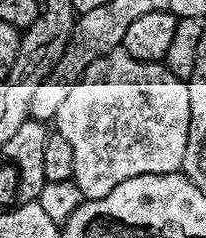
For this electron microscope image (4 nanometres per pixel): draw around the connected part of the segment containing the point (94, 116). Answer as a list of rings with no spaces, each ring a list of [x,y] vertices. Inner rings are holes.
[[[122,47],[113,48],[108,54],[104,54],[96,62],[92,62],[86,68],[86,72],[78,77],[75,84],[71,84],[68,90],[68,98],[64,98],[64,102],[60,105],[60,110],[56,110],[52,124],[63,138],[72,145],[72,154],[74,155],[74,179],[76,186],[80,186],[80,194],[87,200],[95,200],[96,198],[104,198],[104,194],[116,190],[116,186],[120,186],[120,182],[128,182],[128,178],[136,178],[140,174],[168,174],[169,172],[177,172],[184,162],[184,146],[188,146],[188,126],[190,125],[190,99],[188,98],[189,83],[181,80],[176,74],[172,74],[165,63],[159,62],[149,64],[148,62],[140,62],[136,58],[132,58],[132,54],[128,54]]]

